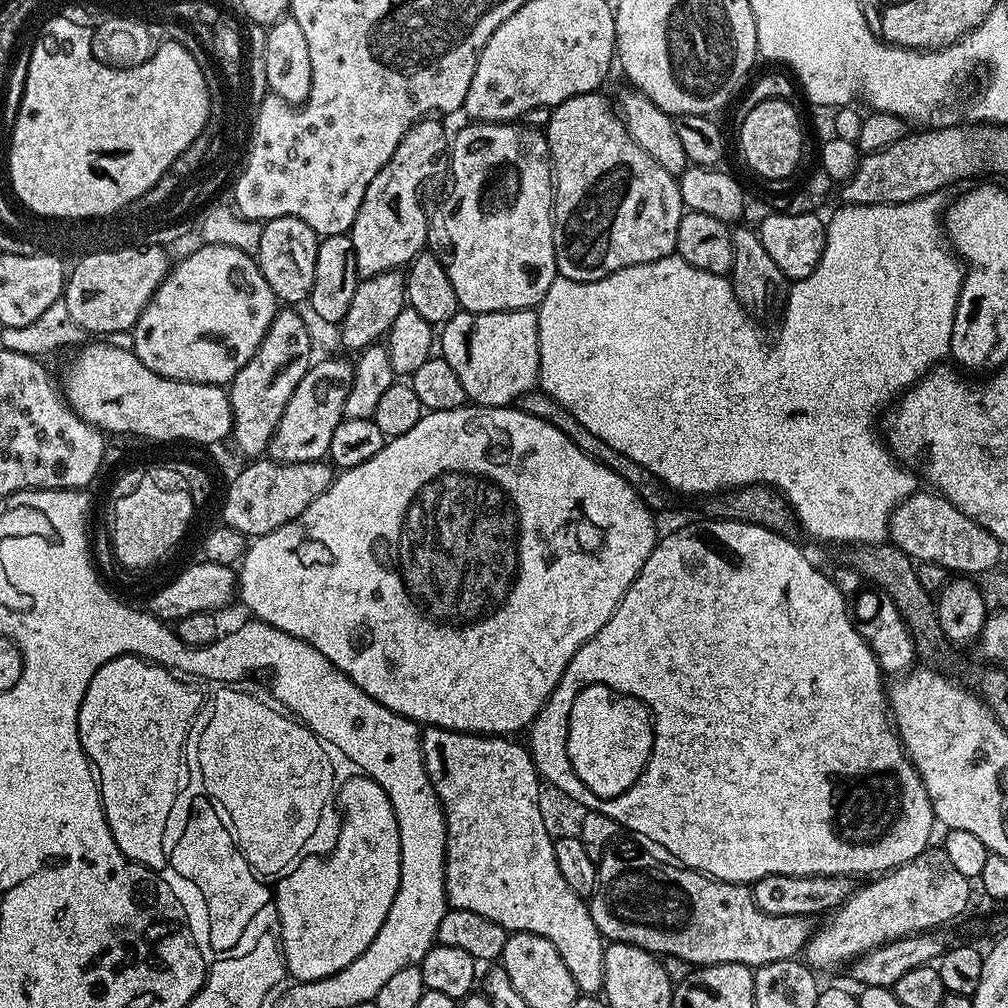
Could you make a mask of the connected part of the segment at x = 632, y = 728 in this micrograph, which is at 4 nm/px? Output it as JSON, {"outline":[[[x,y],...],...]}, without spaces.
{"outline":[[[591,684],[575,696],[567,726],[567,757],[583,784],[602,798],[617,797],[633,785],[648,764],[655,728],[645,704],[636,696]]]}

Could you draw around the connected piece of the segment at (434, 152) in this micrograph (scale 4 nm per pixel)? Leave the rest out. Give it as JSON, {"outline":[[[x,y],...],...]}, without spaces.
{"outline":[[[439,119],[419,120],[398,142],[390,162],[382,166],[374,182],[366,186],[366,198],[358,206],[350,233],[361,277],[403,269],[425,251],[428,216],[420,205],[420,183],[435,170],[443,156],[445,159],[450,148],[450,132],[436,120]]]}

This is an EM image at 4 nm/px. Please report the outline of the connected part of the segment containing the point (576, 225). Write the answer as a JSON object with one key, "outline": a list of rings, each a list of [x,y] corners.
{"outline":[[[599,91],[566,98],[552,109],[546,127],[548,153],[552,156],[554,203],[552,233],[556,271],[574,282],[598,282],[626,266],[666,258],[676,251],[678,222],[686,209],[680,201],[677,177],[670,175],[626,130],[617,109]]]}

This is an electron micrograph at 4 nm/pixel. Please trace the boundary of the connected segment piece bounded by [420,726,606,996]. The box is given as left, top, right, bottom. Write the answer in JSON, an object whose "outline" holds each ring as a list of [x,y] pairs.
{"outline":[[[431,726],[423,729],[420,737],[420,749],[424,755],[426,774],[434,786],[434,790],[440,799],[440,805],[444,807],[444,820],[448,824],[448,841],[446,842],[446,858],[444,859],[444,881],[446,882],[446,894],[451,907],[458,910],[474,910],[474,914],[482,914],[482,918],[490,918],[490,922],[498,922],[498,926],[508,929],[509,933],[529,932],[546,938],[562,954],[562,962],[566,962],[566,970],[570,970],[570,978],[574,978],[577,993],[586,996],[596,996],[604,990],[604,950],[606,941],[604,935],[598,930],[598,926],[592,917],[592,909],[586,903],[585,897],[574,894],[570,886],[566,886],[566,878],[562,878],[562,870],[558,870],[558,862],[554,862],[553,838],[546,832],[543,825],[542,813],[539,810],[539,796],[542,789],[540,773],[537,772],[532,754],[523,743],[515,744],[515,739],[503,736],[482,736],[475,732],[455,732],[445,728]]]}

